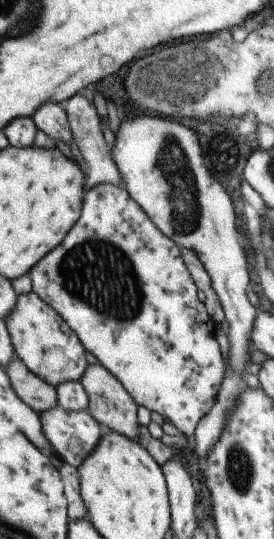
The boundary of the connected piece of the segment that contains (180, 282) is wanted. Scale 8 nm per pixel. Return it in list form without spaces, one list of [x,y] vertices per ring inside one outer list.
[[[100,183],[93,188],[87,189],[83,196],[85,204],[79,222],[69,231],[66,239],[49,255],[44,256],[38,264],[29,272],[32,282],[32,290],[38,293],[47,304],[55,308],[57,312],[70,324],[70,327],[78,334],[86,349],[93,354],[100,363],[112,372],[122,383],[123,386],[133,396],[139,406],[145,406],[150,411],[159,413],[163,418],[169,419],[181,433],[191,439],[194,435],[195,426],[211,410],[215,402],[219,384],[223,378],[223,360],[217,348],[217,342],[213,338],[213,324],[209,316],[203,310],[203,304],[195,298],[195,285],[190,269],[182,255],[182,249],[171,237],[168,237],[145,212],[144,208],[130,195],[130,192],[122,185],[113,183]]]

